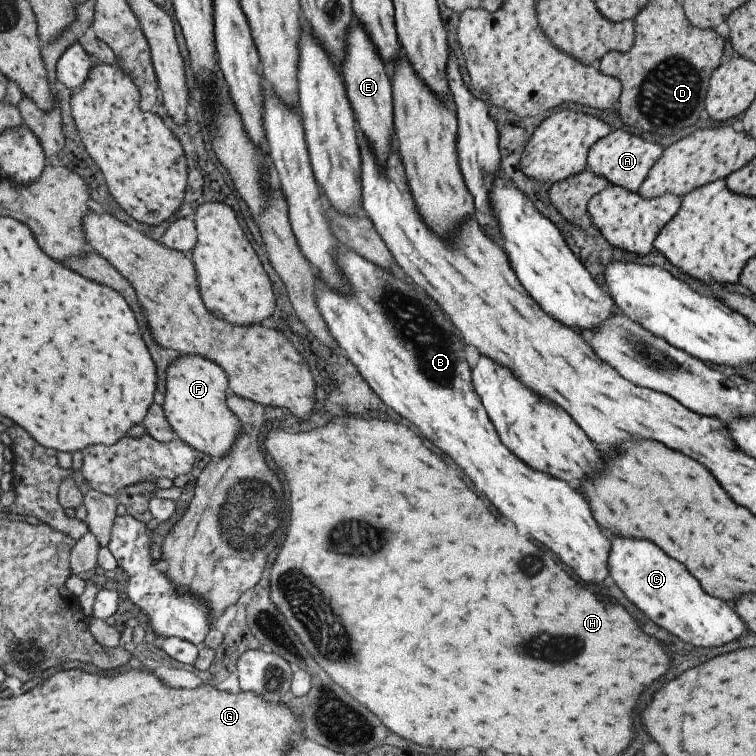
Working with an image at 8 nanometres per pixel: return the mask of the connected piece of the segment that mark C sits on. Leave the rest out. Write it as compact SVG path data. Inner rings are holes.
M613 538L610 544L607 568L609 582L615 583L617 588L625 594L629 602L633 602L651 622L667 630L669 634L677 636L683 642L689 642L693 646L703 646L703 648L713 648L721 646L725 642L733 642L741 636L745 636L748 628L733 610L731 603L719 600L714 596L705 594L697 580L679 564L677 560L665 556L655 544L645 542L645 540L625 540L625 538Z

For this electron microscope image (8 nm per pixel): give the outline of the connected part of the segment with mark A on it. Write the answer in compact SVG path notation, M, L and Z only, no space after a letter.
M615 130L596 140L589 147L586 154L586 168L595 176L606 179L609 185L615 185L629 192L637 193L639 185L645 180L649 169L657 162L661 153L662 150L656 143L621 130Z

